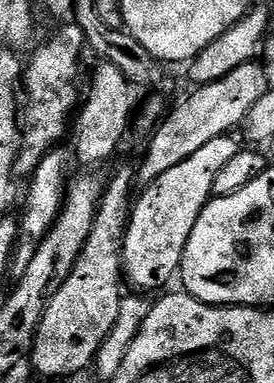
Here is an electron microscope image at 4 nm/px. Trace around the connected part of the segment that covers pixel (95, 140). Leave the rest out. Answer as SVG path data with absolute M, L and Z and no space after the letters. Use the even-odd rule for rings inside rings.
M101 62L99 66L100 68L92 75L92 88L88 91L88 100L85 103L83 100L82 106L79 108L78 114L74 119L74 135L76 131L76 155L74 151L74 159L75 162L77 159L84 166L81 168L84 169L92 169L95 168L92 167L95 163L106 162L119 149L120 142L123 141L124 134L128 131L128 123L130 127L130 120L137 110L136 95L138 95L138 89L128 82L127 77L122 74L120 68L106 62Z

